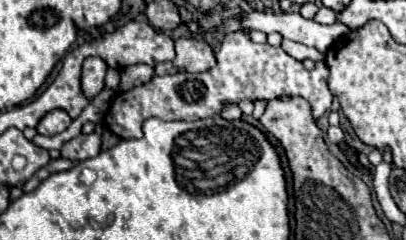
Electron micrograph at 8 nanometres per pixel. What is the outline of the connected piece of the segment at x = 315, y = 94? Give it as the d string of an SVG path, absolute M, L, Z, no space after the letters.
M245 29L227 33L215 57L217 65L205 73L193 75L181 71L175 75L153 77L151 81L129 91L119 91L105 115L105 125L123 139L139 139L141 125L149 117L159 117L163 121L209 119L219 115L225 105L235 105L243 99L271 101L289 93L299 93L303 99L311 103L315 121L331 109L333 95L327 87L329 71L323 63L319 63L313 71L307 71L303 63L287 55L283 47L253 43Z

